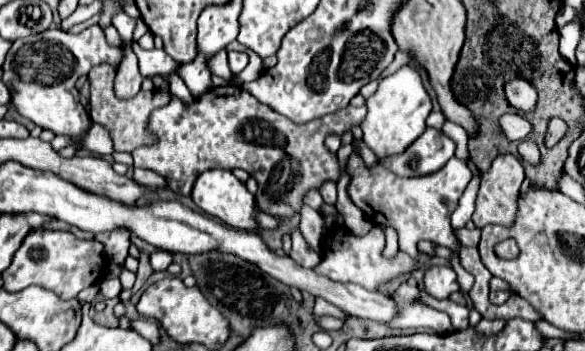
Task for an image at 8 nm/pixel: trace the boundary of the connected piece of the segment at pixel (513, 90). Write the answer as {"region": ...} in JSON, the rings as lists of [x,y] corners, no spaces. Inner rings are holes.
{"region":[[[515,80],[515,82],[509,82],[505,86],[505,94],[507,94],[507,100],[511,102],[511,106],[525,113],[535,109],[536,93],[535,88],[525,80]]]}

